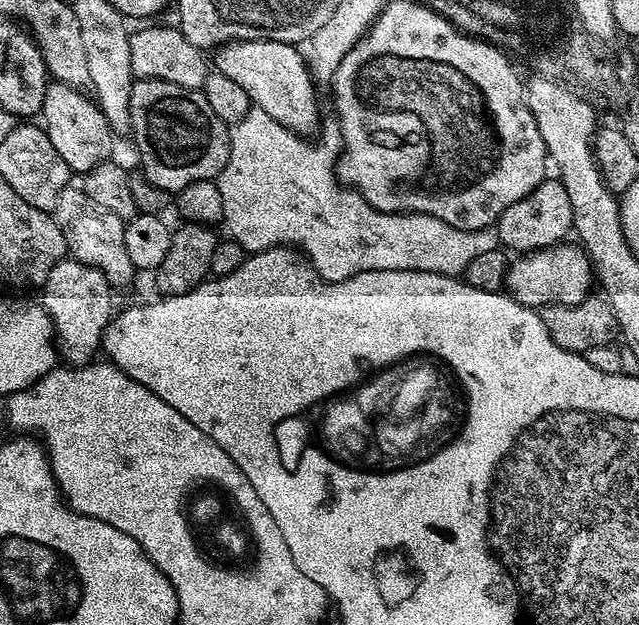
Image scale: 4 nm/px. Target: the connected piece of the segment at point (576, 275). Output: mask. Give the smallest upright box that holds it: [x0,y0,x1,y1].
[505,241,596,309]

